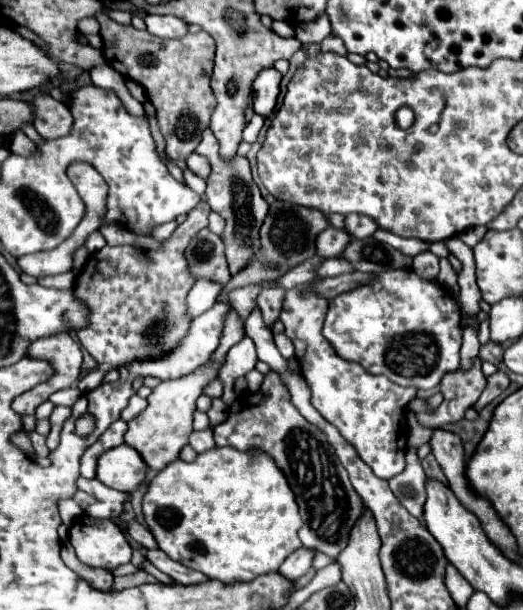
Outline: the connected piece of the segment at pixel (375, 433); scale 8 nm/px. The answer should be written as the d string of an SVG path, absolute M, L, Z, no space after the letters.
M304 285L286 291L280 313L284 333L296 347L300 373L312 391L310 403L314 409L340 431L340 435L358 451L360 459L374 471L374 475L388 481L400 475L406 467L404 457L408 449L408 427L404 407L416 397L416 389L396 385L384 375L370 375L358 363L340 359L322 335L326 309L328 301L322 297L318 299L316 293L304 293Z

